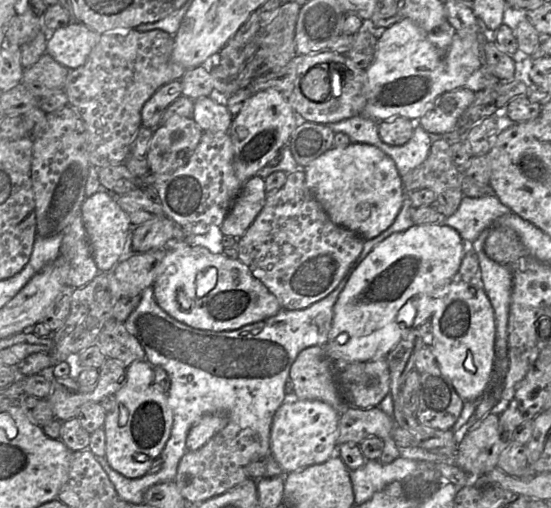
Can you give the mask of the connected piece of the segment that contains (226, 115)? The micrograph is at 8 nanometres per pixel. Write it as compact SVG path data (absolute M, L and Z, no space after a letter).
M210 96L194 100L192 119L203 132L227 133L234 116L229 112L222 99Z

